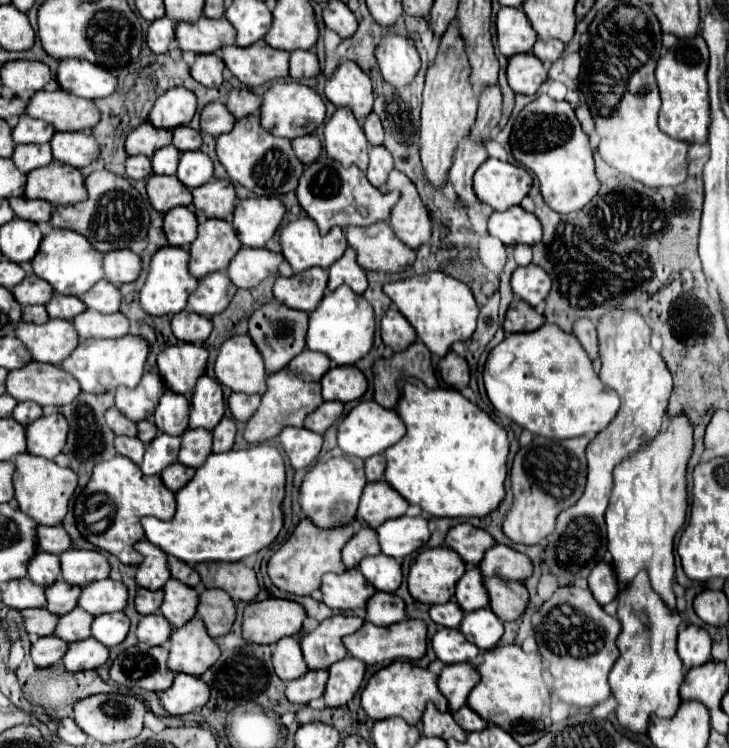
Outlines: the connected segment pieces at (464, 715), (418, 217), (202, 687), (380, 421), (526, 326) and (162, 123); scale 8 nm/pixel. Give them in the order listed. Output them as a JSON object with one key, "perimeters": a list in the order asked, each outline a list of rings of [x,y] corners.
{"perimeters":[[[[460,707],[456,713],[454,713],[454,719],[456,719],[456,723],[464,729],[464,731],[480,731],[480,729],[486,729],[486,721],[478,715],[478,713],[474,713],[470,707]]],[[[396,169],[390,171],[388,181],[380,187],[380,191],[392,191],[392,189],[400,191],[400,199],[394,205],[388,223],[406,245],[416,249],[418,245],[422,245],[430,239],[432,225],[430,225],[428,211],[424,209],[424,203],[418,195],[414,183]]],[[[178,673],[172,687],[160,693],[160,703],[168,715],[186,715],[196,707],[204,707],[208,697],[210,689],[200,677]]],[[[376,401],[358,403],[338,425],[338,447],[346,455],[356,455],[360,459],[368,459],[372,455],[384,453],[396,441],[400,441],[406,433],[406,427],[394,409],[384,409]]],[[[514,299],[506,311],[504,319],[504,331],[506,333],[524,333],[524,331],[536,331],[544,325],[544,317],[534,311],[528,303],[522,299]]],[[[172,87],[160,95],[152,107],[150,123],[162,129],[174,129],[178,125],[188,125],[196,113],[196,97],[184,87]]]]}

